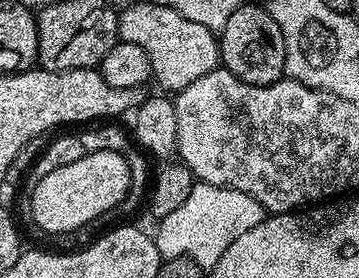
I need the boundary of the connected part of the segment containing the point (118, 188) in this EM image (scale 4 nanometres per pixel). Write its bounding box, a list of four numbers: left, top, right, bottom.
[30,150,131,234]

